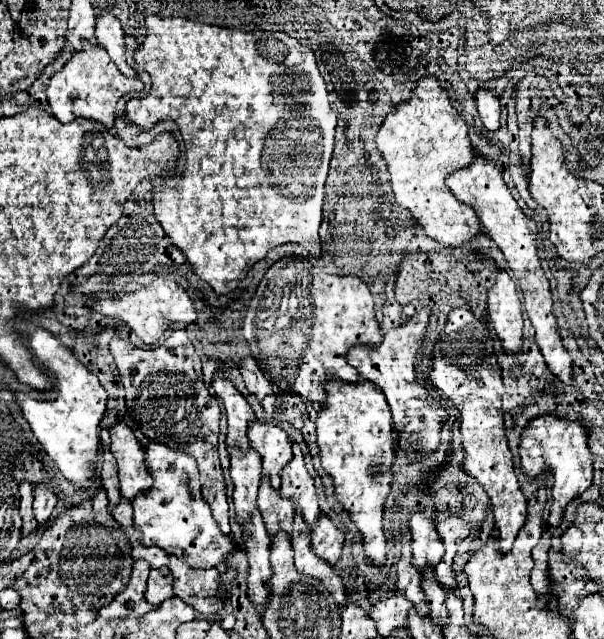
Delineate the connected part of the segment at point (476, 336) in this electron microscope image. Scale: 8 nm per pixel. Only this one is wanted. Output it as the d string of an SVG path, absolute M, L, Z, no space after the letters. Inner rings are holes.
M455 308L449 312L449 320L441 334L441 340L433 350L431 382L443 392L447 400L461 412L461 436L465 448L465 472L471 474L487 492L495 516L495 528L499 536L499 552L507 554L521 526L527 520L527 500L521 492L517 476L513 472L513 460L503 428L503 378L497 366L493 350L493 336L485 322L477 320L469 310Z

